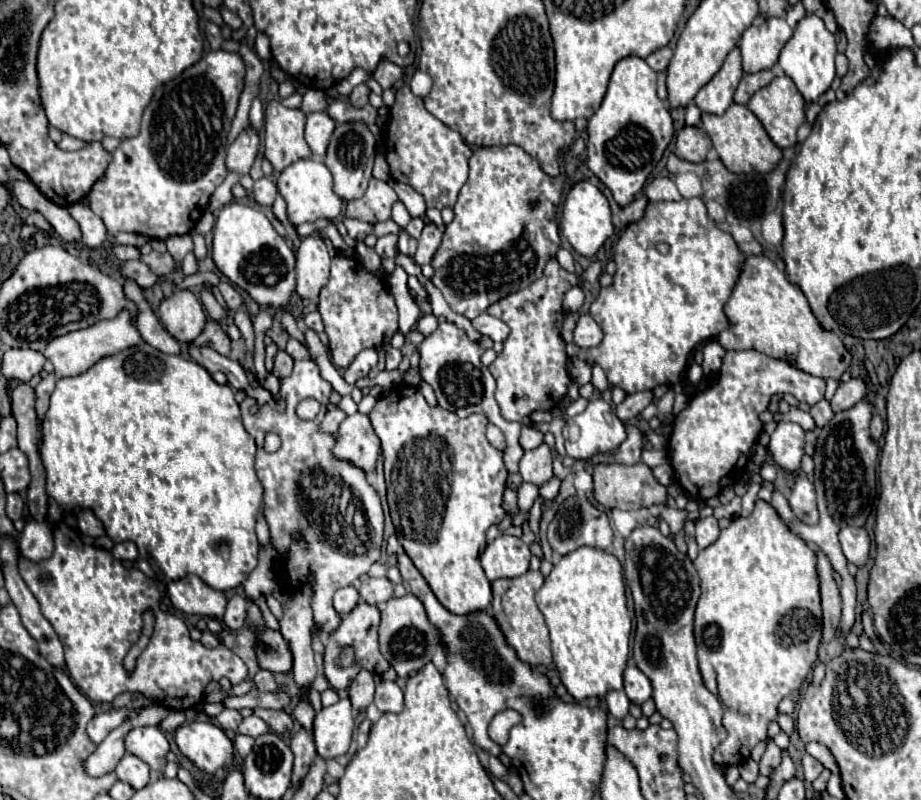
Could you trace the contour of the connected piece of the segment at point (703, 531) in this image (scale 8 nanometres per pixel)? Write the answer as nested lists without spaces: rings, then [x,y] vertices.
[[[714,517],[696,521],[696,543],[700,549],[712,545],[718,539],[718,535],[720,535],[720,529],[718,529],[718,521]]]

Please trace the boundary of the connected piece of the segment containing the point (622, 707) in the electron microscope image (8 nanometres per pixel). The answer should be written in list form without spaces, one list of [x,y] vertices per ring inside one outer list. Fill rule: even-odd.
[[[608,691],[606,693],[606,705],[608,705],[608,713],[614,715],[616,719],[624,719],[628,715],[628,707],[630,701],[626,699],[624,691]]]

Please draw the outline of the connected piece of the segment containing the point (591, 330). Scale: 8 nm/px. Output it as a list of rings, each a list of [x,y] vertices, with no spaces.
[[[582,315],[576,323],[574,329],[574,343],[582,349],[590,349],[596,347],[602,341],[602,329],[598,327],[598,323],[590,317],[590,315]]]

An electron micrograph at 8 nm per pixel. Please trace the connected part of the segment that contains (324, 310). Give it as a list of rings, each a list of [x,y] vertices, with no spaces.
[[[336,255],[332,259],[332,275],[320,293],[318,311],[330,337],[332,361],[338,367],[348,367],[362,349],[378,347],[382,337],[394,335],[398,329],[396,303],[388,293],[386,283],[378,275],[366,271],[364,265],[354,257]]]

